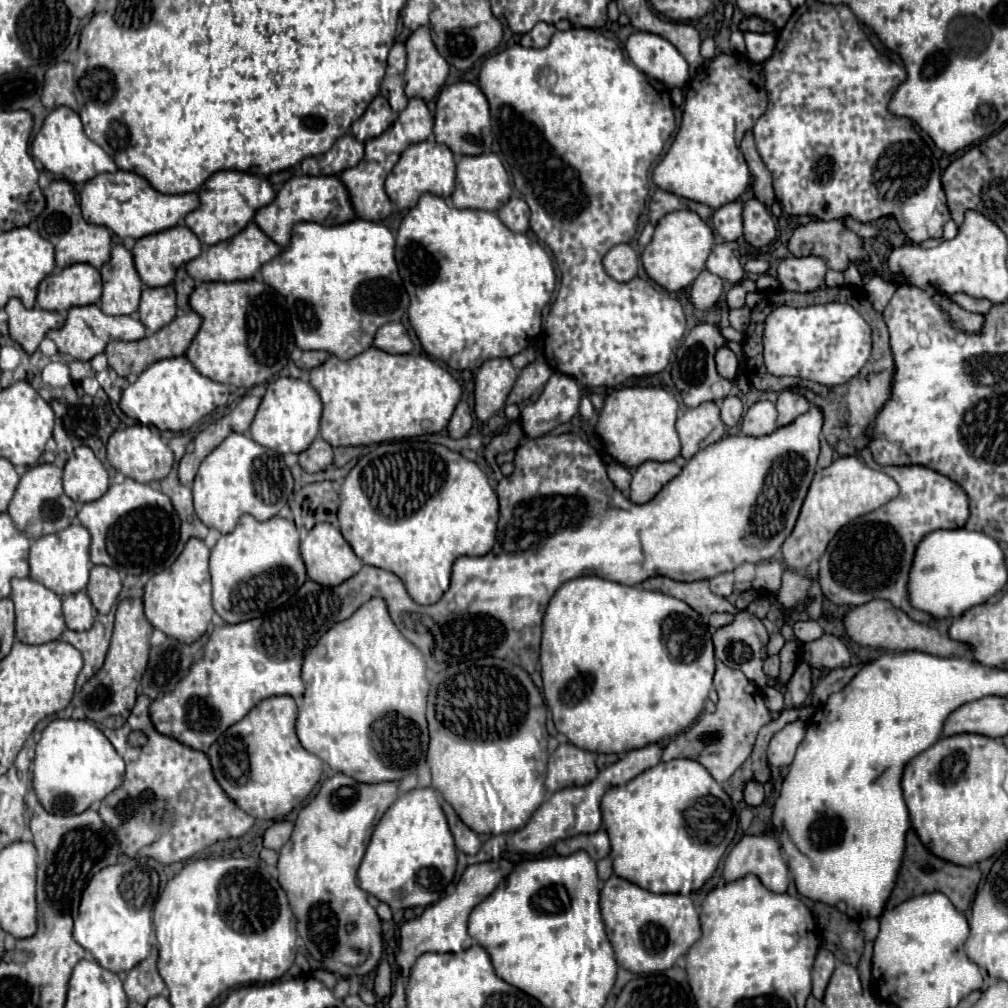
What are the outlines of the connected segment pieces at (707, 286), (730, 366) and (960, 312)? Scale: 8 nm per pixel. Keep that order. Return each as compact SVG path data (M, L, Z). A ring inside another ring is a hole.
M703 270L697 280L691 286L691 302L699 310L707 310L717 304L717 300L723 296L725 284L719 276Z
M721 348L717 354L715 354L715 360L717 360L717 372L727 378L729 382L735 382L737 378L737 368L739 368L739 360L735 358L735 354L729 350L729 348Z
M935 292L933 298L943 306L943 310L951 316L951 320L957 328L961 328L965 332L979 332L979 328L983 326L983 314L973 314L973 312L959 308L957 304L953 304L949 300L949 296L945 292Z

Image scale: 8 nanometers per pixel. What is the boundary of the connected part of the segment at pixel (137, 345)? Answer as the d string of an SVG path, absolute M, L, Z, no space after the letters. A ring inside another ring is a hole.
M193 310L185 312L183 316L177 316L171 324L167 324L167 328L161 328L159 332L155 332L153 336L147 336L143 340L137 342L121 342L121 340L113 340L111 344L107 344L105 354L109 358L109 368L113 368L119 376L139 376L145 368L149 368L151 364L165 360L165 358L173 358L173 356L183 356L191 344L191 340L195 338L195 334L201 328L201 316Z

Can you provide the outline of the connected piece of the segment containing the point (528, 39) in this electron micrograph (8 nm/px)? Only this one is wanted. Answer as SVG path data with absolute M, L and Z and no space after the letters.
M539 22L531 32L527 32L521 38L521 46L525 46L525 48L545 48L549 44L553 32L555 32L555 26Z

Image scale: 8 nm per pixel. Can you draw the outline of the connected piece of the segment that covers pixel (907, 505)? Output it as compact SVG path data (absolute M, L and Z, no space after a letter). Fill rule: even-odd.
M871 450L861 452L869 468L881 470L899 484L899 494L879 510L873 510L837 532L819 564L819 586L823 596L837 606L857 606L875 598L889 600L895 608L907 612L911 620L933 624L933 616L911 608L907 600L907 576L911 560L921 538L939 528L963 528L969 518L967 494L947 476L925 466L879 466Z

